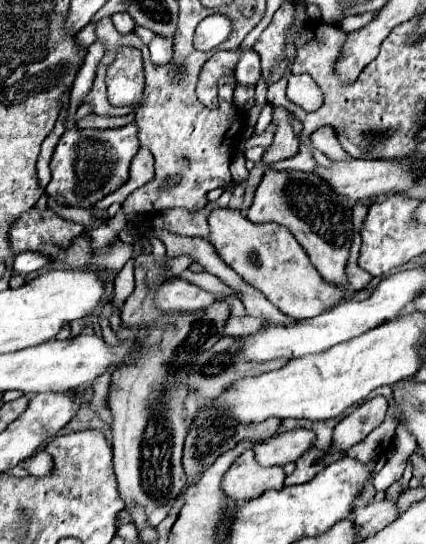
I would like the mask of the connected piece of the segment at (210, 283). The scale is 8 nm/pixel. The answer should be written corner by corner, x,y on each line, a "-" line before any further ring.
187,268
187,270
183,270
183,272
179,274
179,278
187,280
187,282
191,282
191,284
197,284
199,288
211,292
215,298
221,298
221,296
237,296
237,298
241,298
241,292
229,288
227,284
223,284
217,276
213,276
213,274
209,274
209,272
195,274
195,272
191,272
191,270

